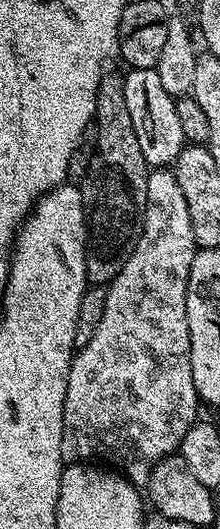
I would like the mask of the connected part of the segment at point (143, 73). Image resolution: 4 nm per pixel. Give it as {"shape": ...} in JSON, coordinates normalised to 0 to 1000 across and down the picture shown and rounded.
{"shape":[[[714,127],[591,129],[577,138],[555,155],[564,195],[582,200],[582,223],[600,223],[600,246],[618,246],[618,268],[636,268],[636,291],[655,291],[668,312],[718,321],[750,319],[786,312],[791,301],[855,272],[818,238],[818,221],[800,217],[795,183],[745,170]]]}

